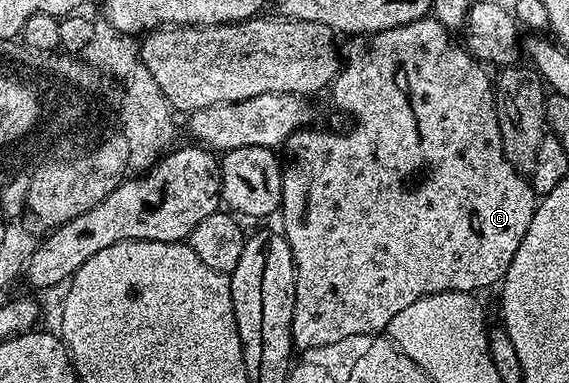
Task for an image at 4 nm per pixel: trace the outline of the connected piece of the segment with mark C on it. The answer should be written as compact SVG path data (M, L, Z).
M425 17L412 21L411 24L400 25L398 28L384 29L383 32L376 32L373 35L355 35L347 38L346 48L343 46L340 51L340 63L337 75L334 76L333 83L328 88L328 95L334 98L334 103L342 111L354 115L355 127L351 131L314 131L315 129L303 129L292 133L284 144L286 159L281 160L282 164L282 205L280 216L282 215L281 234L286 236L288 245L292 249L294 258L294 268L296 269L296 301L292 309L292 337L295 348L299 352L305 353L314 347L332 345L336 341L344 341L344 337L356 337L357 335L376 335L387 330L392 317L400 309L405 309L414 301L419 301L425 295L438 294L441 291L466 291L477 292L477 287L490 287L501 284L502 278L506 276L508 265L512 265L512 257L516 257L516 249L520 249L520 241L524 241L524 233L528 233L528 225L532 225L534 208L536 206L536 196L530 187L530 180L525 174L519 173L515 167L504 157L504 149L500 141L500 125L498 124L498 114L494 108L494 89L491 76L486 76L487 68L479 65L474 56L466 50L465 46L456 44L450 40L451 32L447 28L441 27L438 20L433 17Z

